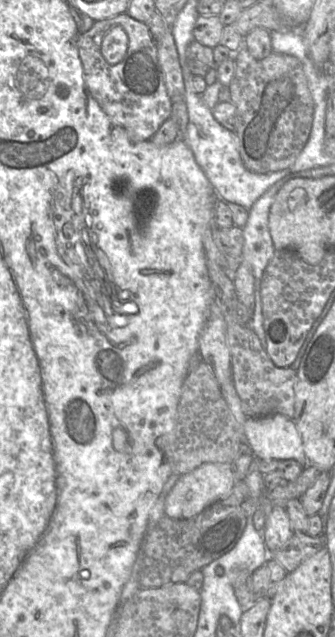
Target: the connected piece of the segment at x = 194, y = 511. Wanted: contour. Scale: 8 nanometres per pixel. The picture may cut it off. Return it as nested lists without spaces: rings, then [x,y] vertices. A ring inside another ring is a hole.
[[[204,463],[190,472],[177,477],[176,483],[165,500],[165,515],[172,519],[192,518],[213,503],[226,497],[232,491],[235,483],[233,464]]]

